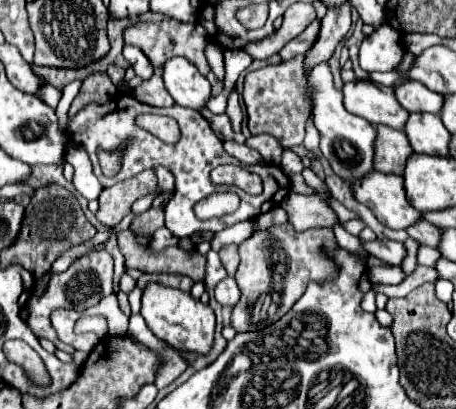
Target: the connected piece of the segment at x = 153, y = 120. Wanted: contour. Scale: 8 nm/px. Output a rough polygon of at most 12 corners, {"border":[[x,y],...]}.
{"border":[[141,114],[135,118],[164,142],[177,142],[177,122],[167,116]]}

